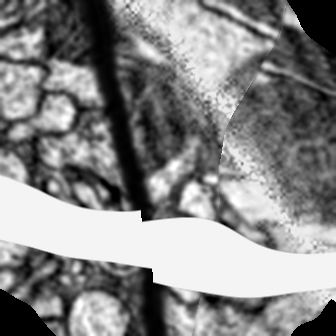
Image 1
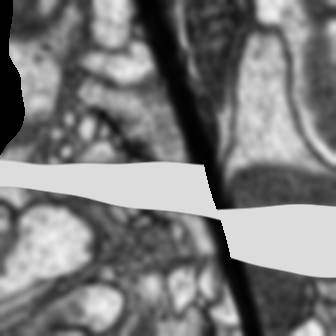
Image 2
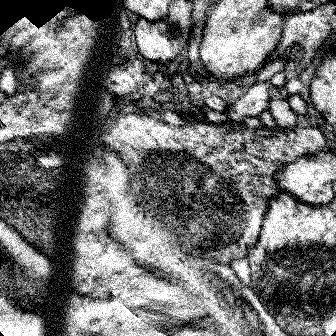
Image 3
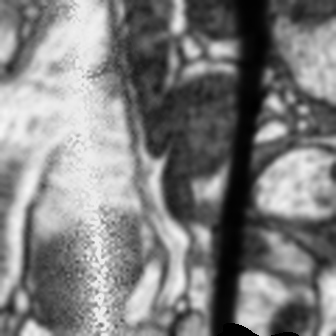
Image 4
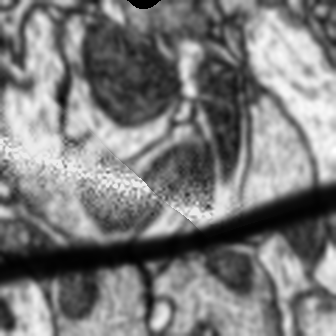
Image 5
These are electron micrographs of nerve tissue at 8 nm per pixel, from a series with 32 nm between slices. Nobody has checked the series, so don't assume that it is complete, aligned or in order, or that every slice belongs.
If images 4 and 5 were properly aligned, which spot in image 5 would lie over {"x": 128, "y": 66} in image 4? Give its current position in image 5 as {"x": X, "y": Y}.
{"x": 238, "y": 83}

